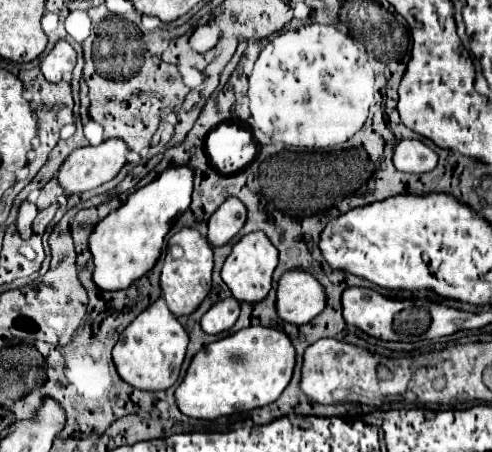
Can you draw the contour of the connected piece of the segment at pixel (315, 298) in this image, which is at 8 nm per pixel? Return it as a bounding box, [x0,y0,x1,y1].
[275,272,325,326]

